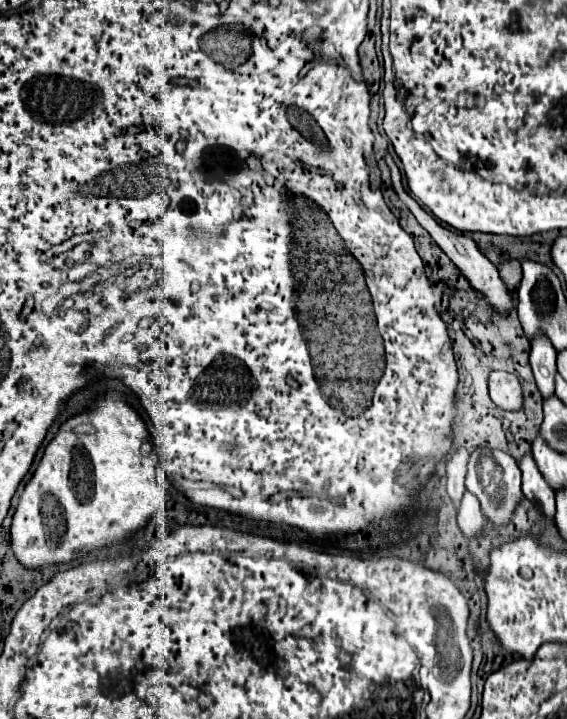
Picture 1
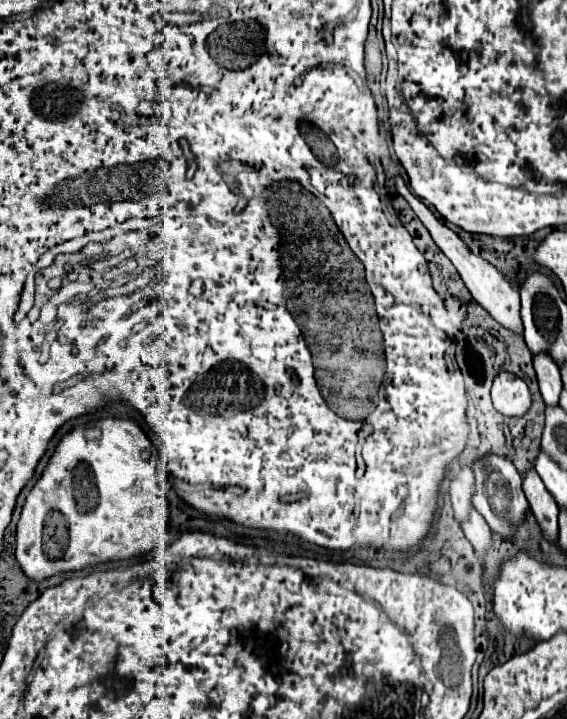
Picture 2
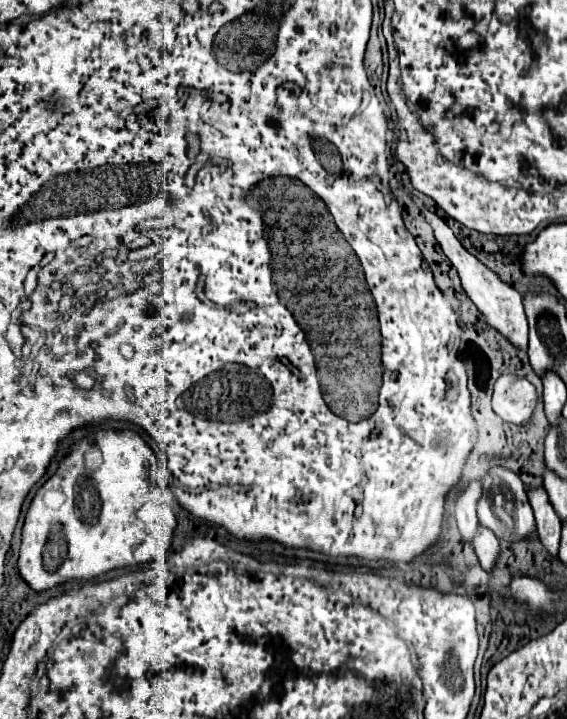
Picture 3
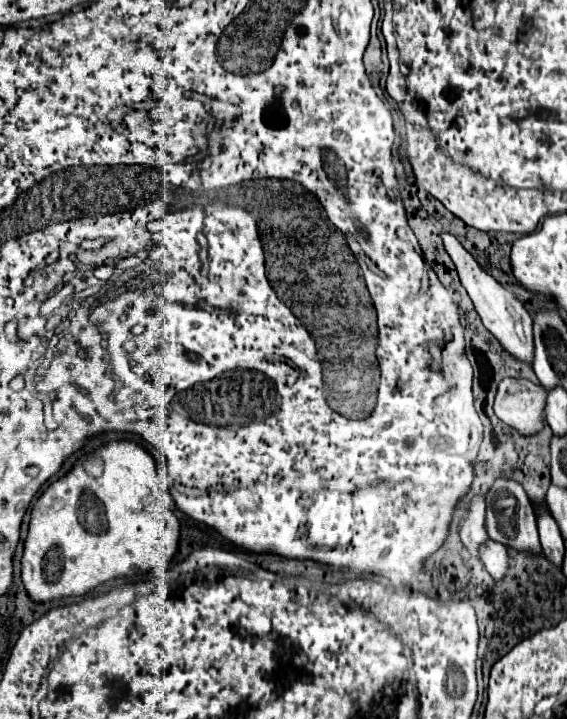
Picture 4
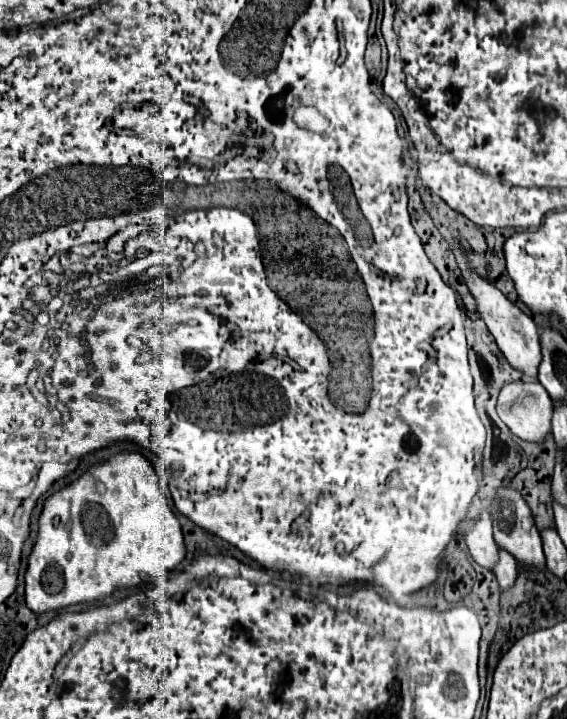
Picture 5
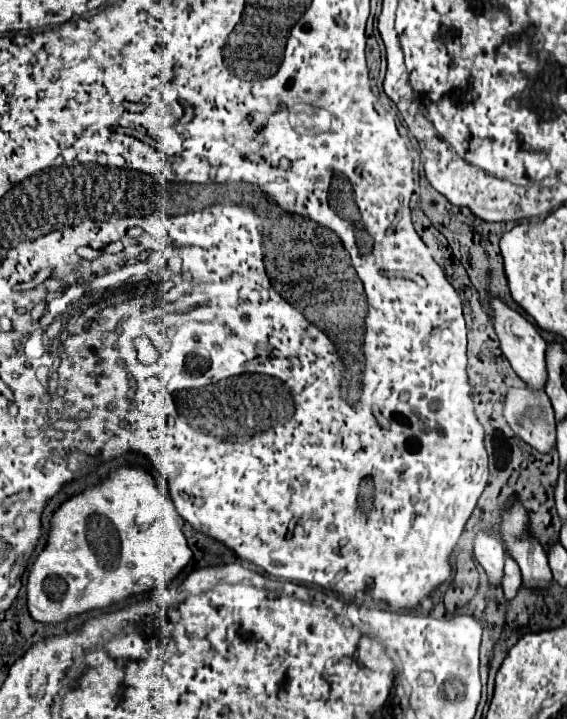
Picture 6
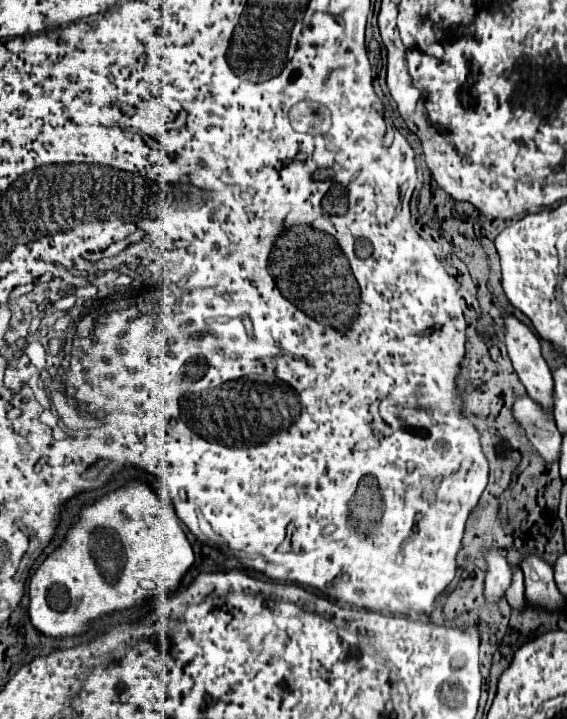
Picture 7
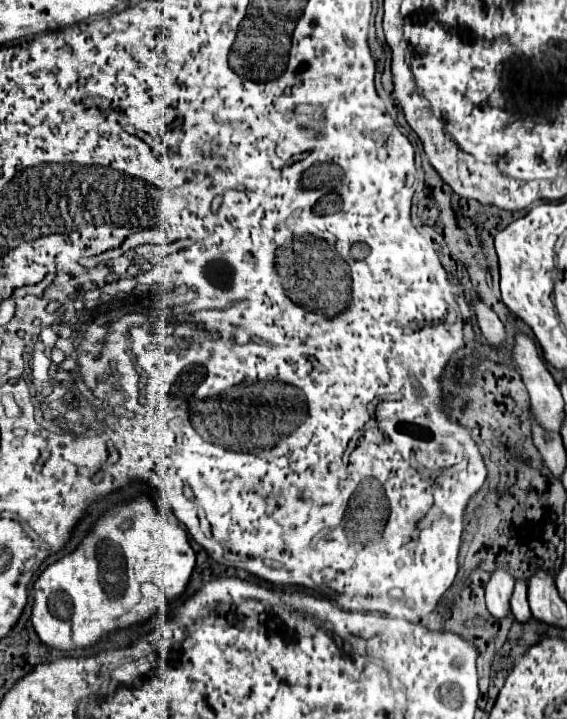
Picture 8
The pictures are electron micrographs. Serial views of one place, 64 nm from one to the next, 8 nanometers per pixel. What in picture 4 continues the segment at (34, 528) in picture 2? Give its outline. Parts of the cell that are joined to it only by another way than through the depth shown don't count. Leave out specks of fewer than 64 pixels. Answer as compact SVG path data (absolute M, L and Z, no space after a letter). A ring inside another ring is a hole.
M112 440L104 444L100 448L100 458L104 462L100 476L90 476L82 468L82 462L76 460L72 470L68 470L64 478L52 482L32 508L22 554L22 582L36 602L84 596L98 584L116 576L134 576L164 568L176 554L180 522L158 488L154 458L134 440Z

